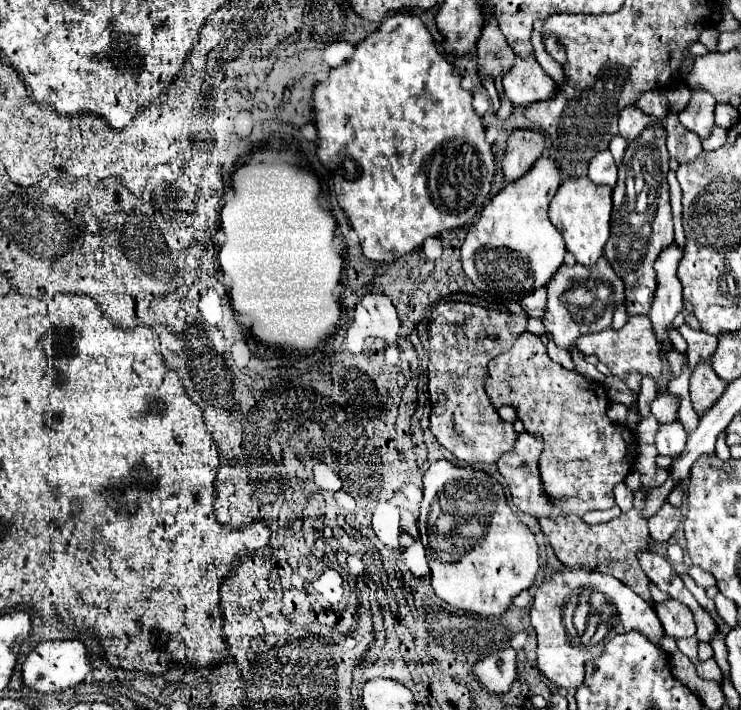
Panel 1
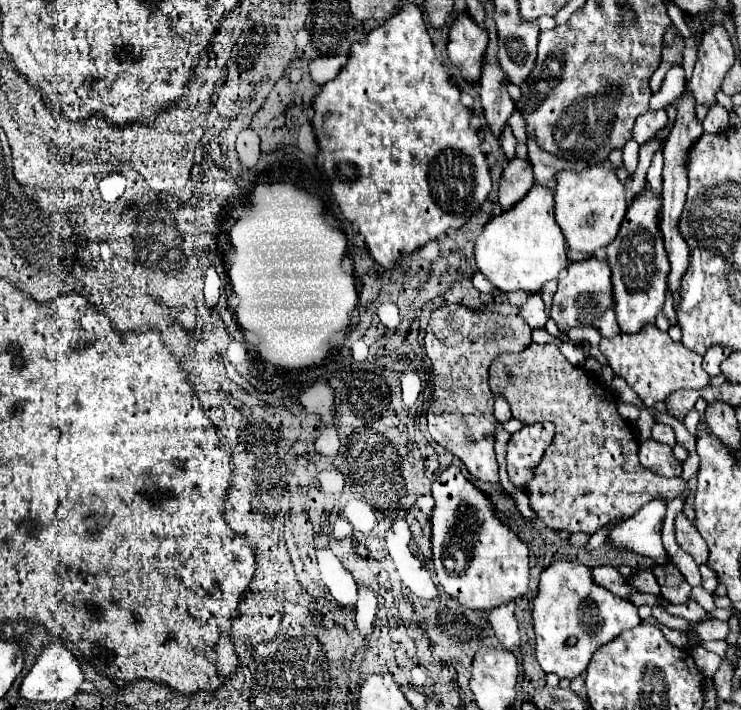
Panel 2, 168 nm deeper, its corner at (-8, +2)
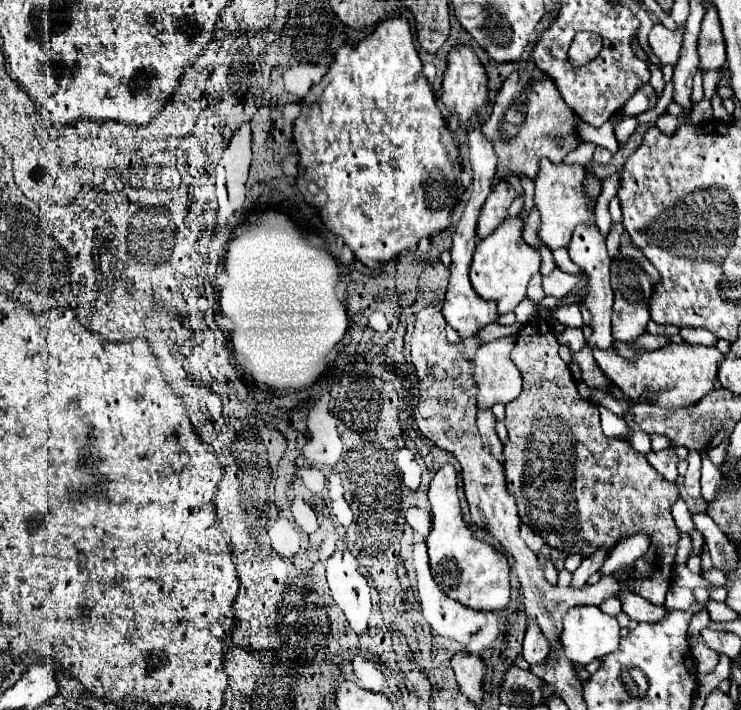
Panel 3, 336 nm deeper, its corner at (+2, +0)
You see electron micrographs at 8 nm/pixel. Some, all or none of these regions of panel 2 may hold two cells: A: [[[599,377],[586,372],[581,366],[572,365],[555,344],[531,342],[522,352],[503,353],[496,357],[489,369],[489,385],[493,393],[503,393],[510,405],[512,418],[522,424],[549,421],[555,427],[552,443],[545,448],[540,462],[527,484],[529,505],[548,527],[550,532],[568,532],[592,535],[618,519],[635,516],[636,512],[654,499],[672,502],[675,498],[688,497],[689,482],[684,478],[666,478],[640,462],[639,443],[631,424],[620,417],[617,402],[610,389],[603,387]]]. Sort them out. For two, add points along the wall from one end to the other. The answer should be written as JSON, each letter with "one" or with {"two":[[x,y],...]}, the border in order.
{"A":"one"}

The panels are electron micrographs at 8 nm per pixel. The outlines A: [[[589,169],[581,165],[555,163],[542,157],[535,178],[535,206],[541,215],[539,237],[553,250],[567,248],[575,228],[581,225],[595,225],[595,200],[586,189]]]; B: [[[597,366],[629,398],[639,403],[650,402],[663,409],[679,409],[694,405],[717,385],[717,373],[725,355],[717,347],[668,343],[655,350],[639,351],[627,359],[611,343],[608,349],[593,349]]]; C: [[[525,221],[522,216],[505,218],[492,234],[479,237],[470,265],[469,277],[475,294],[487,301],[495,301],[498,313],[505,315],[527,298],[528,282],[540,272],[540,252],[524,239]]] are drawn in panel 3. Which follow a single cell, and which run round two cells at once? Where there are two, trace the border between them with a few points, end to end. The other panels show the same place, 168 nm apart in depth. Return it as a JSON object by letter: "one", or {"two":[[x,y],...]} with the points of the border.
{"A":"one","B":"one","C":"one"}

